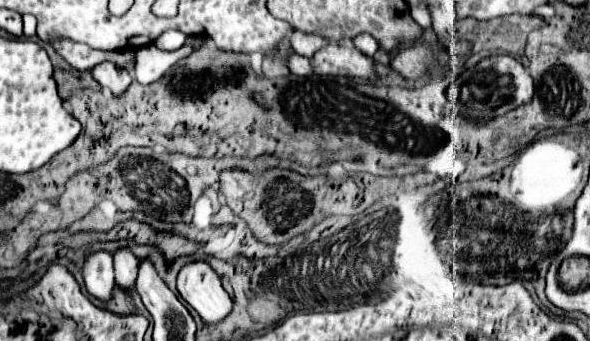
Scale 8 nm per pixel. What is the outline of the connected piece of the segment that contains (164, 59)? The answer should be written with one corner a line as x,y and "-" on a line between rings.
198,35
194,46
185,45
179,51
161,51
153,43
147,45
147,47
143,47
143,49
137,49
137,65
135,65
133,77
139,83
143,83
143,85
157,81
159,77
163,77
167,73
167,69
175,61
179,61
179,59
187,57
191,51
196,51
203,47
201,39
203,38

